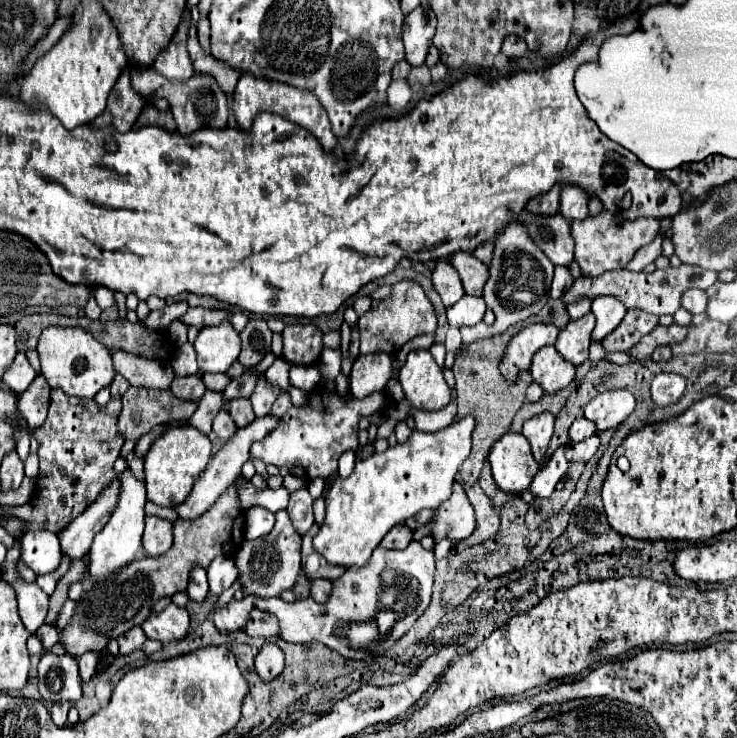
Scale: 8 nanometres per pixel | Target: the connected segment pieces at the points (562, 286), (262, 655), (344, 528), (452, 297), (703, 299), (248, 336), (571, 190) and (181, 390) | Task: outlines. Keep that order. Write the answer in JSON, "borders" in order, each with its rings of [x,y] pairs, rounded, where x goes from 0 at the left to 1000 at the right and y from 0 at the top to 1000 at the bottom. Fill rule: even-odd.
{"borders":[[[[753,362],[753,375],[750,375],[750,386],[748,386],[748,402],[750,405],[761,405],[761,400],[777,386],[777,375],[772,370],[769,362]]],[[[362,871],[346,890],[346,907],[357,923],[370,923],[384,912],[387,885],[373,874]]],[[[631,565],[623,573],[615,573],[598,584],[577,587],[577,584],[560,584],[552,600],[536,603],[533,608],[525,608],[520,614],[506,614],[495,625],[484,625],[482,636],[474,646],[457,646],[449,663],[441,671],[444,682],[444,698],[433,717],[433,722],[425,728],[425,741],[444,757],[449,766],[495,766],[506,749],[506,744],[517,736],[517,730],[536,714],[550,709],[555,701],[560,701],[571,690],[593,690],[598,682],[604,682],[612,671],[612,660],[617,652],[617,641],[623,638],[623,630],[631,625],[631,619],[639,614],[639,584],[645,579],[642,565]]],[[[604,351],[593,354],[593,362],[588,367],[588,389],[596,397],[596,402],[598,402],[604,416],[617,413],[631,400],[620,367]]],[[[935,392],[935,394],[927,400],[924,411],[927,411],[927,416],[929,416],[935,424],[940,424],[940,427],[957,424],[957,416],[959,416],[959,400],[957,400],[957,394]]],[[[349,430],[349,432],[338,432],[335,443],[327,449],[327,459],[330,459],[330,473],[324,481],[324,489],[332,497],[343,497],[349,492],[357,489],[357,484],[368,476],[368,446],[362,443],[360,432]]],[[[767,251],[761,259],[758,286],[772,299],[794,297],[799,291],[799,264],[794,264],[794,259],[788,259],[788,253]]],[[[256,508],[256,511],[237,511],[237,516],[232,519],[232,533],[240,535],[243,541],[251,543],[273,543],[273,538],[278,535],[281,524],[273,516],[273,511],[267,508]]]]}

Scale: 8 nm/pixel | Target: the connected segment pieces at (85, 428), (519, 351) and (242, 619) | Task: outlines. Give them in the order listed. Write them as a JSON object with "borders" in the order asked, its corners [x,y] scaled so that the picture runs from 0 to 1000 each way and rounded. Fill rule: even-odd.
{"borders":[[[[69,527],[69,549],[64,570],[45,584],[45,592],[53,600],[53,646],[50,646],[50,665],[45,676],[28,687],[4,687],[4,698],[28,701],[39,709],[39,717],[64,717],[64,720],[83,720],[91,709],[96,709],[104,698],[115,692],[121,682],[156,649],[153,627],[161,619],[167,595],[159,584],[159,562],[164,557],[164,541],[151,541],[145,549],[132,549],[126,541],[104,541],[88,535],[83,527]]],[[[718,440],[710,449],[704,449],[693,465],[688,467],[688,476],[680,486],[680,505],[688,516],[696,516],[707,500],[718,500],[723,481],[742,467],[750,467],[756,462],[758,446],[753,440]]],[[[335,806],[330,812],[316,812],[308,822],[297,825],[289,831],[289,841],[294,847],[294,852],[300,858],[322,858],[322,855],[330,855],[332,847],[338,844],[338,833],[341,833],[341,825],[346,822],[343,817],[343,806]]]]}

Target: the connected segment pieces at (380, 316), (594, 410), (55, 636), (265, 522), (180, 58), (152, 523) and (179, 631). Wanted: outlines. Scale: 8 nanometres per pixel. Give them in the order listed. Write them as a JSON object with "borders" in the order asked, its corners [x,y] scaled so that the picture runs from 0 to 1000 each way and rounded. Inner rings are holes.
{"borders":[[[[544,381],[533,386],[533,400],[528,405],[520,405],[512,416],[501,419],[495,427],[487,430],[487,446],[490,446],[490,481],[522,476],[522,478],[539,478],[555,459],[582,451],[588,454],[593,443],[593,430],[588,421],[585,408],[574,397],[574,392],[563,381]]],[[[824,530],[794,549],[794,565],[810,576],[810,584],[837,581],[862,557],[862,538],[853,530]]],[[[58,844],[58,847],[47,855],[47,860],[50,860],[53,869],[58,871],[61,882],[66,882],[66,879],[80,869],[80,855],[77,855],[72,847],[66,847],[66,844]]],[[[343,687],[332,692],[332,730],[351,730],[368,720],[373,709],[373,698],[360,692],[357,687]]],[[[229,61],[208,85],[208,96],[229,110],[254,110],[262,102],[256,72],[251,61]]],[[[216,701],[197,703],[197,722],[194,722],[194,744],[199,755],[218,755],[229,747],[235,733],[235,709]]],[[[232,817],[218,831],[202,833],[194,844],[194,855],[202,866],[218,869],[221,874],[246,869],[256,858],[256,831]]]]}

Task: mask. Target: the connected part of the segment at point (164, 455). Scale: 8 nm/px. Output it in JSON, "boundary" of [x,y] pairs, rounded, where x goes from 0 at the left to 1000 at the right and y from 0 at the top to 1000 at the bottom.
{"boundary":[[[235,579],[229,581],[197,619],[197,660],[199,676],[218,684],[218,687],[237,687],[256,673],[262,654],[273,646],[273,638],[284,630],[286,622],[286,598],[281,589],[267,584],[265,579]]]}

